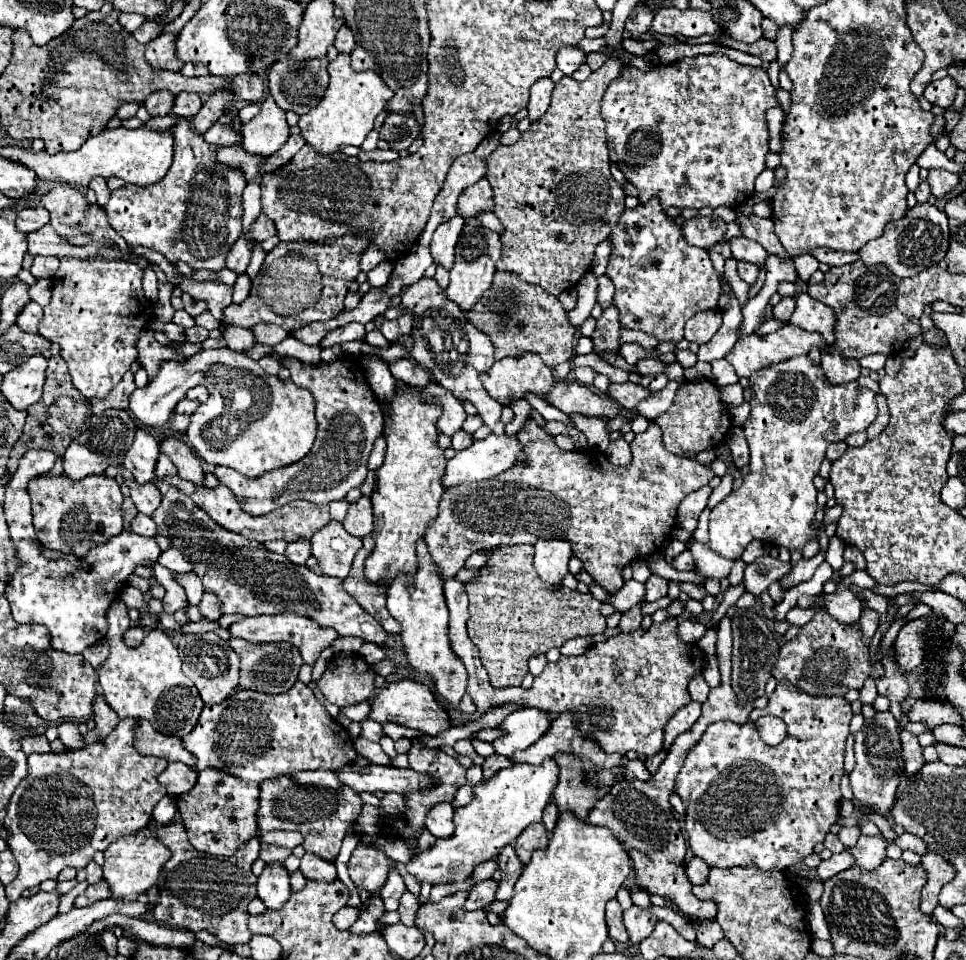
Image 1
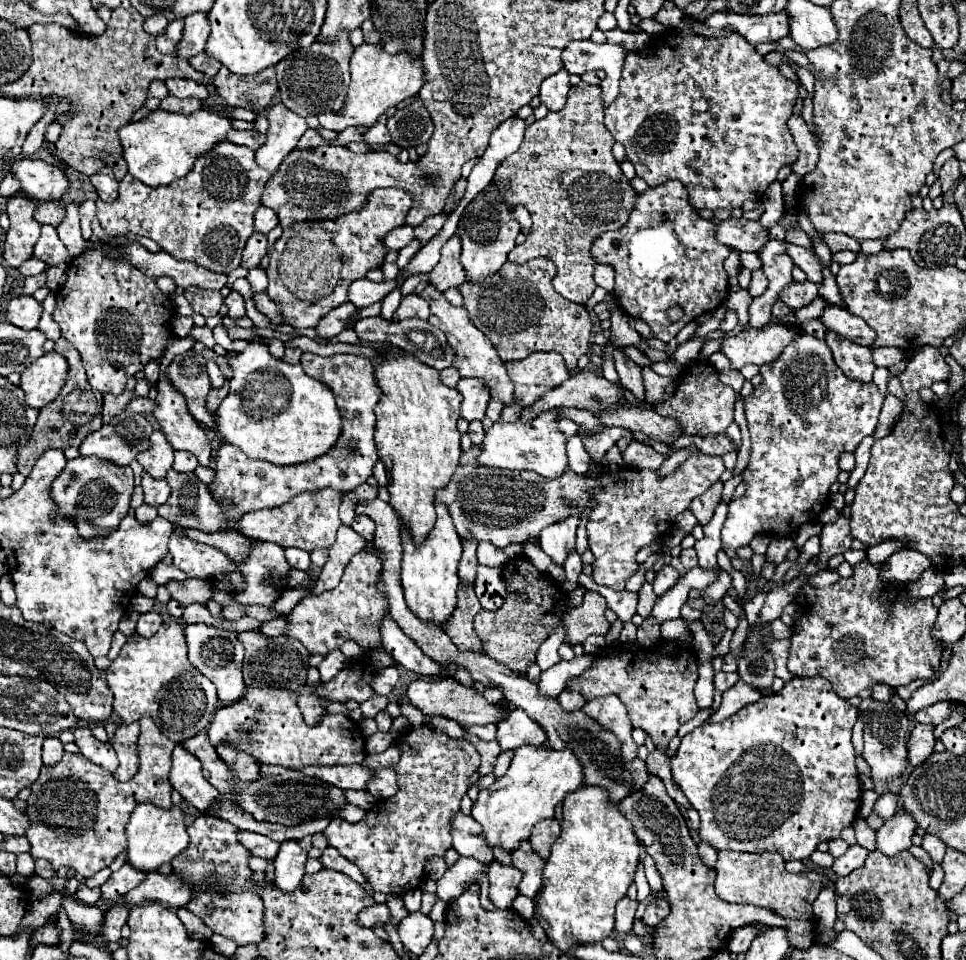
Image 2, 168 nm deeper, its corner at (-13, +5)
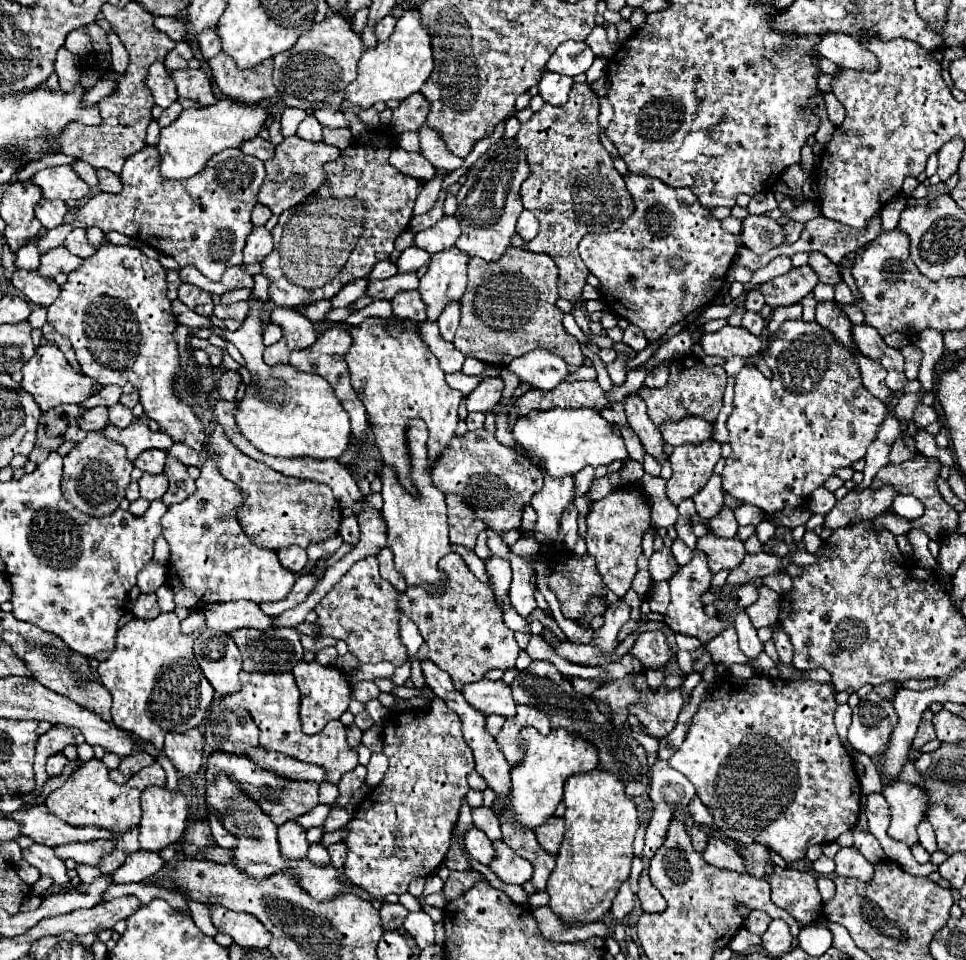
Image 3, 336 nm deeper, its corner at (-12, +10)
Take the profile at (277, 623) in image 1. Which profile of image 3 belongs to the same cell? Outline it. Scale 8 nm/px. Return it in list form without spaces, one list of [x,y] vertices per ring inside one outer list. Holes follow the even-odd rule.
[[[455,552],[441,558],[439,570],[447,576],[443,592],[433,594],[427,584],[407,586],[405,592],[397,592],[381,578],[377,558],[355,562],[337,586],[333,586],[333,590],[317,604],[321,636],[343,640],[351,654],[361,662],[391,662],[393,666],[401,666],[407,660],[407,648],[399,640],[399,612],[403,612],[417,624],[427,642],[427,660],[451,676],[457,692],[461,692],[465,684],[479,682],[493,668],[515,668],[519,646],[513,630],[503,624],[503,614],[495,604],[491,588],[477,580]]]

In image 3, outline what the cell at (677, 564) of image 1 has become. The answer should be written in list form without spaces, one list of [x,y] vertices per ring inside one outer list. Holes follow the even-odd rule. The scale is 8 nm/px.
[[[675,538],[675,540],[673,540],[671,552],[673,552],[673,556],[675,556],[675,560],[677,560],[677,564],[679,564],[679,566],[689,564],[689,562],[691,562],[691,558],[693,558],[693,550],[691,550],[691,548],[687,548],[687,546],[681,542],[681,538]]]

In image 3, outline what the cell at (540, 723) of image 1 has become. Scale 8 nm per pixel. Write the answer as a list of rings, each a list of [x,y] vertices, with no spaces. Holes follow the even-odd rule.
[[[575,678],[575,680],[573,680],[573,686],[575,686],[575,690],[581,692],[581,694],[591,694],[591,692],[595,692],[595,690],[601,686],[601,682],[599,682],[599,680]]]

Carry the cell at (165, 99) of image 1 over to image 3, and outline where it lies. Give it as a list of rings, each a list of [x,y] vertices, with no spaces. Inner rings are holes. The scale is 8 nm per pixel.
[[[179,70],[179,72],[173,72],[171,78],[175,80],[177,84],[177,92],[181,98],[189,98],[189,100],[195,100],[199,102],[201,106],[211,106],[215,104],[215,94],[211,90],[211,80],[207,76],[205,70]]]

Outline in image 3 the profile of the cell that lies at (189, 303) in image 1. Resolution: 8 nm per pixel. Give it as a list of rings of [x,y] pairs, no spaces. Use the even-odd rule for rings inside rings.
[[[181,284],[179,290],[177,290],[177,298],[187,306],[191,308],[193,312],[201,314],[201,316],[211,316],[213,314],[213,300],[211,300],[211,294],[193,286],[193,284]]]

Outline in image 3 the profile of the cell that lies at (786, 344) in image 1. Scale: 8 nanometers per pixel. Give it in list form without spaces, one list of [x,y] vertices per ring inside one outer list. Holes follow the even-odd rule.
[[[725,326],[717,332],[709,332],[699,340],[705,354],[715,354],[721,358],[743,356],[751,358],[761,350],[761,338],[749,334],[743,328]]]

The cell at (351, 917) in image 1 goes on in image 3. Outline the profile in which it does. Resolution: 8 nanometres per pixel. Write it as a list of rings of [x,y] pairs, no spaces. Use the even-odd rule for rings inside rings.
[[[383,904],[379,914],[381,914],[385,930],[397,930],[397,928],[401,928],[401,924],[409,912],[401,904]]]

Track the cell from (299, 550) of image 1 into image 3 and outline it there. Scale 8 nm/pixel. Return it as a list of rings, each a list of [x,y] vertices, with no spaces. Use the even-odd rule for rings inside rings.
[[[297,546],[279,550],[279,552],[277,552],[277,558],[279,558],[281,566],[287,568],[289,572],[293,572],[293,574],[303,572],[303,568],[307,566],[307,554],[305,554],[305,550],[301,550],[301,548],[297,548]]]

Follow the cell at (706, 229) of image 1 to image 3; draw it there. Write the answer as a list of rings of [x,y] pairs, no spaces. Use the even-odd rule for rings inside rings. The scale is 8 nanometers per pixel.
[[[747,216],[743,220],[743,244],[755,254],[769,252],[775,246],[785,242],[785,230],[781,222],[771,220],[769,216]]]

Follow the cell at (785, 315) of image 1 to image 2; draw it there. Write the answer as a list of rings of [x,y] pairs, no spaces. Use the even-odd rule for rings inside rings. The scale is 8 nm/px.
[[[810,281],[804,283],[792,283],[790,287],[786,287],[786,291],[782,291],[780,299],[790,307],[790,309],[800,309],[810,305],[814,299],[818,297],[818,287]]]

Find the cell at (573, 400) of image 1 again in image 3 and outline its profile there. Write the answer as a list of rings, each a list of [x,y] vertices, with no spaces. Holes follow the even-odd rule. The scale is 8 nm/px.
[[[685,418],[685,422],[673,422],[661,426],[663,440],[671,446],[681,444],[703,444],[713,438],[713,422],[705,422],[701,418]]]

